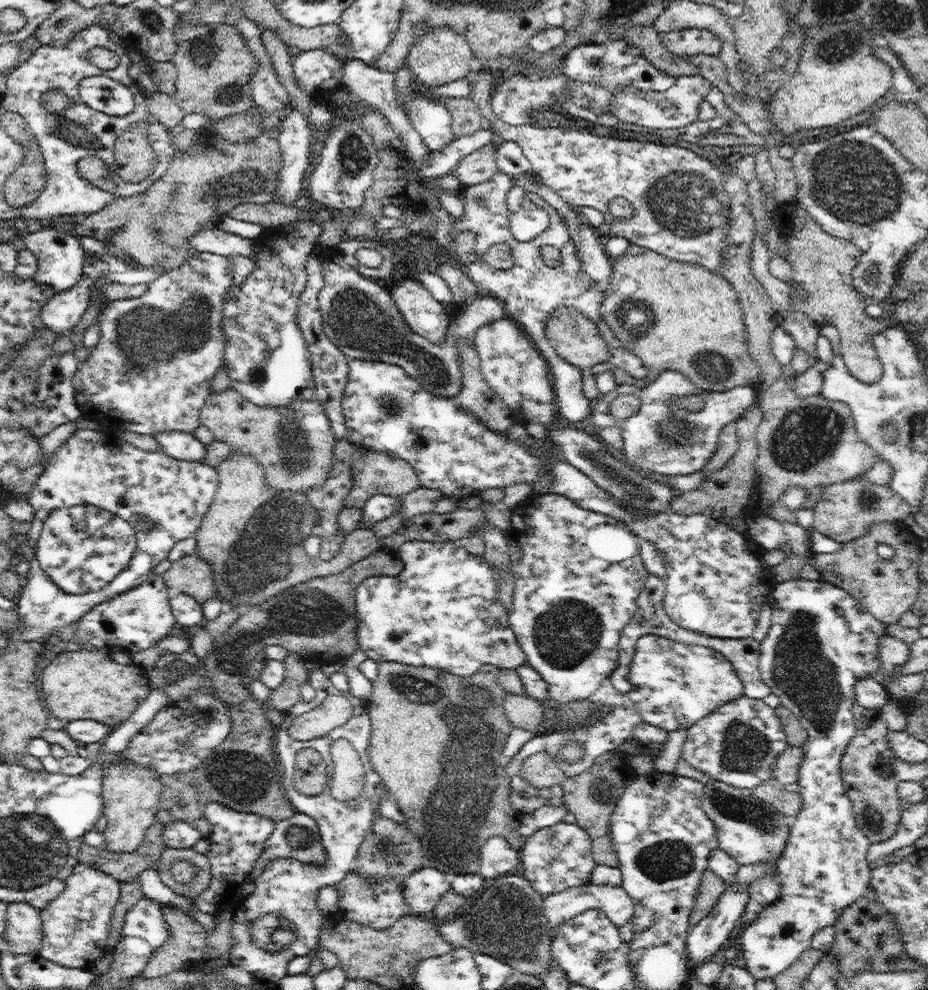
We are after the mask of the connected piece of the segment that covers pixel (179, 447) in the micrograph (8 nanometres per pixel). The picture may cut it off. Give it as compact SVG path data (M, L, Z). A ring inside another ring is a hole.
M162 432L155 436L159 448L178 460L205 463L205 445L188 432Z

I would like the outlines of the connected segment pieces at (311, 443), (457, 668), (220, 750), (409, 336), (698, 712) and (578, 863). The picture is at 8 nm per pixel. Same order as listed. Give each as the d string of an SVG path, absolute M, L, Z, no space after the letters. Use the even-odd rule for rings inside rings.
M232 388L224 392L211 392L201 408L200 425L206 426L215 436L215 440L230 445L231 454L253 456L264 469L267 483L276 490L295 490L307 493L313 488L325 485L326 477L333 467L333 446L337 442L332 433L324 405L316 398L301 400L296 397L290 404L279 407L261 407Z
M462 540L405 542L398 552L403 569L397 576L372 576L357 586L355 609L358 628L357 641L363 653L374 662L394 661L417 667L445 669L456 676L470 677L482 665L516 669L527 663L510 628L507 610L497 594L500 578L492 572L483 555L466 551Z
M254 696L244 702L229 705L232 721L231 731L222 741L222 744L215 748L215 754L210 759L206 759L200 768L190 771L188 775L163 775L161 777L163 792L159 801L160 812L158 813L158 818L164 824L180 819L190 824L195 824L198 819L204 817L204 810L210 802L218 802L226 806L226 808L238 812L264 816L275 824L297 814L283 791L280 762L275 749L277 728L268 720L266 717L267 709L262 708L262 706L262 702Z
M332 254L332 256L328 256L326 260L322 261L322 274L324 286L319 296L319 308L322 312L322 326L326 337L349 360L370 360L394 364L404 369L408 376L418 382L424 390L436 396L455 398L462 390L462 372L460 372L460 364L458 364L458 344L456 344L458 339L466 339L472 345L472 343L475 343L474 337L476 337L478 329L488 325L488 323L494 323L494 321L506 318L504 307L500 302L494 300L493 297L475 294L472 302L470 302L470 306L467 306L458 314L458 322L452 322L452 326L449 326L444 342L442 344L430 343L408 327L404 315L398 311L389 289L380 286L378 282L371 281L368 277L354 270L343 259L343 255Z
M653 634L638 639L629 677L632 690L627 695L641 714L642 721L671 735L673 730L690 728L720 705L743 695L743 682L721 652Z
M563 821L552 827L541 828L526 838L520 849L523 875L543 897L588 884L596 865L591 849L591 839L579 825Z

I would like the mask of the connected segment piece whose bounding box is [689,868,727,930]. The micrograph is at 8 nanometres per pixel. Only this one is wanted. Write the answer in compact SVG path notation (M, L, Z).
M710 869L703 872L700 883L699 893L696 895L696 900L690 914L690 930L694 928L698 922L701 922L712 908L716 906L718 899L727 887L726 882L720 876L714 874Z

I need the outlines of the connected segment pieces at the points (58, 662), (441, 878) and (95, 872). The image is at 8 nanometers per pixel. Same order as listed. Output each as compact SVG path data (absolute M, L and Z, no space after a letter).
M102 650L58 651L42 672L44 704L51 715L70 720L95 720L114 730L126 720L148 696L152 686L148 672L139 665L123 665Z
M425 864L403 882L409 915L431 916L438 901L451 889L449 875Z
M78 863L65 880L64 890L41 912L43 939L39 953L66 968L90 969L111 949L107 946L112 914L121 882L89 864Z

